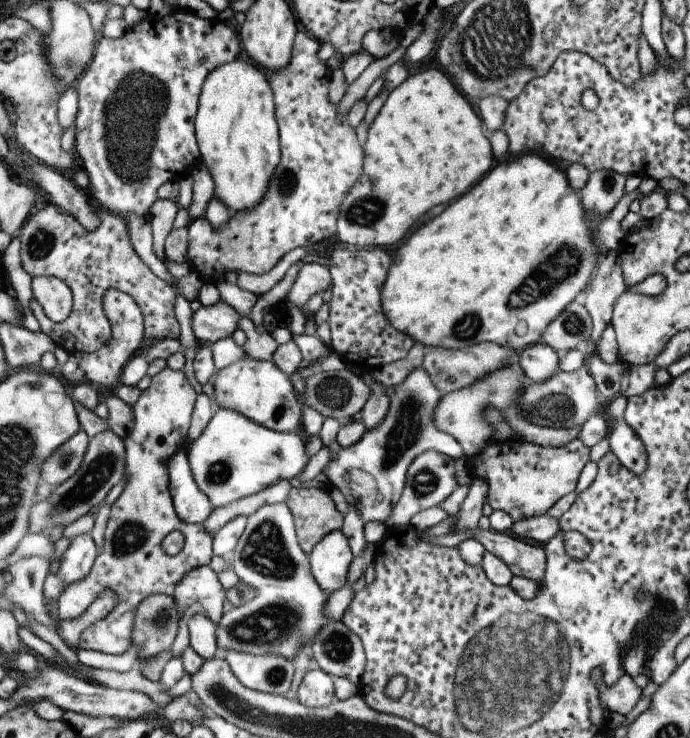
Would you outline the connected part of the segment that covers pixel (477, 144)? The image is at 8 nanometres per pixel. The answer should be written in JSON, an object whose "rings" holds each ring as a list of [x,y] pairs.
{"rings":[[[433,68],[409,76],[397,90],[393,90],[371,126],[369,140],[365,144],[365,174],[341,204],[337,232],[339,240],[345,244],[371,248],[395,246],[409,232],[411,224],[429,208],[451,202],[473,186],[483,174],[487,174],[495,154],[487,138],[481,134],[483,122],[479,122],[477,116],[479,114],[471,110],[447,76]]]}

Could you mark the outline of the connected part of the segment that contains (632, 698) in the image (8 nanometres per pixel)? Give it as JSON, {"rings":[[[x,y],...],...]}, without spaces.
{"rings":[[[625,674],[621,680],[617,680],[613,684],[613,688],[603,688],[597,692],[599,694],[599,702],[609,710],[609,712],[619,712],[623,716],[627,716],[631,712],[631,708],[635,708],[637,700],[641,700],[643,696],[643,688],[637,688],[633,684],[633,678],[629,674]]]}

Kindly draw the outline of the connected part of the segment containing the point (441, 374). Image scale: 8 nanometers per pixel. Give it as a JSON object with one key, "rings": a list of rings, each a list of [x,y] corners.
{"rings":[[[481,342],[477,346],[469,346],[463,350],[439,350],[439,348],[429,350],[427,348],[427,356],[423,358],[421,368],[429,374],[429,378],[433,380],[433,384],[437,386],[437,390],[441,394],[451,394],[451,392],[469,388],[475,382],[489,378],[491,374],[499,372],[501,368],[507,368],[513,362],[513,358],[517,360],[517,356],[519,356],[519,352],[515,352],[513,348],[499,346],[495,342]]]}

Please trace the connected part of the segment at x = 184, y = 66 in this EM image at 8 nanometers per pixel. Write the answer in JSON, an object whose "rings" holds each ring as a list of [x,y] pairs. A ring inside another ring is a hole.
{"rings":[[[183,8],[177,10],[171,16],[165,16],[165,18],[147,18],[145,22],[133,26],[127,32],[127,36],[123,36],[119,40],[101,36],[93,62],[89,64],[83,78],[77,82],[81,108],[79,108],[79,116],[75,120],[75,154],[81,160],[81,168],[85,168],[91,174],[89,196],[93,198],[95,204],[99,204],[101,208],[107,208],[107,210],[111,210],[111,212],[115,212],[123,218],[129,218],[131,214],[137,214],[137,216],[143,216],[143,220],[149,220],[151,214],[153,214],[153,204],[159,200],[157,190],[161,188],[161,184],[171,182],[171,180],[179,182],[183,178],[189,178],[197,170],[197,166],[201,164],[201,156],[203,156],[201,154],[201,144],[199,144],[199,138],[197,138],[197,116],[199,116],[199,108],[201,108],[201,94],[205,90],[205,82],[217,68],[237,62],[239,52],[241,52],[239,36],[225,24],[225,20],[201,18],[197,12],[183,10]]]}

